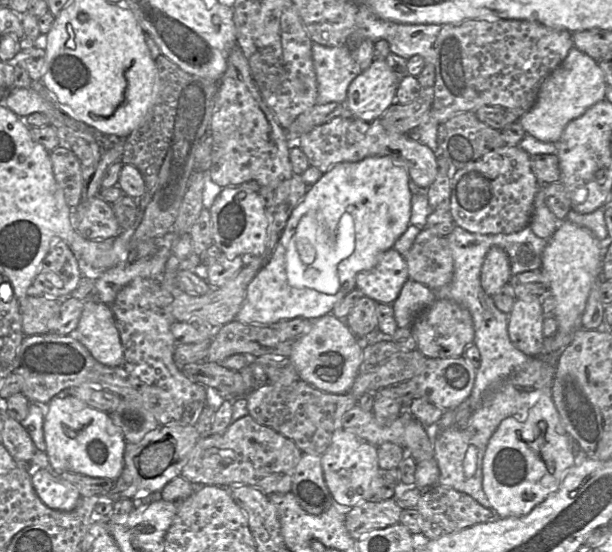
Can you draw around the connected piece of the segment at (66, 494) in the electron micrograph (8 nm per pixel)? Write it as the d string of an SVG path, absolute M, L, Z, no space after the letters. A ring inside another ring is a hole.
M34 469L31 482L40 500L54 510L71 511L82 497L73 484L44 469Z

